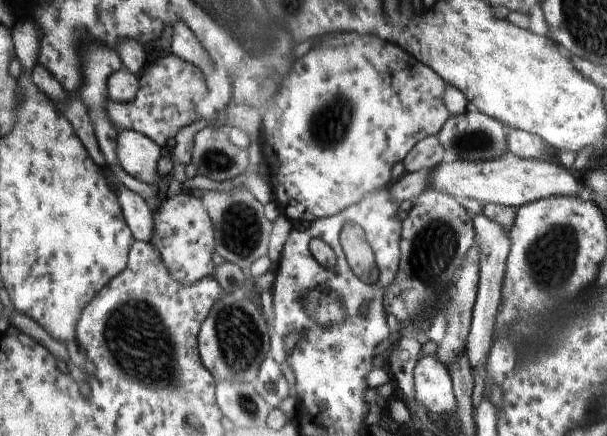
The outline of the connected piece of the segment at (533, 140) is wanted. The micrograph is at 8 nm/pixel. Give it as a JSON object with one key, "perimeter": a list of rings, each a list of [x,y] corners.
{"perimeter":[[[506,126],[506,139],[508,151],[524,159],[546,160],[553,159],[555,152],[548,143],[544,143],[538,134],[532,135],[516,128]]]}

